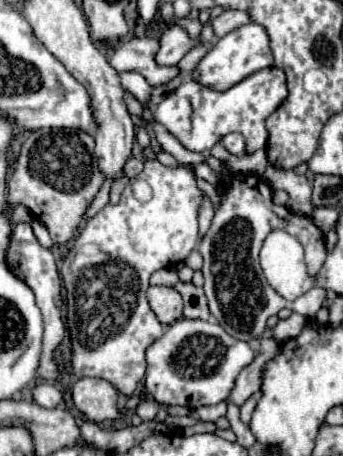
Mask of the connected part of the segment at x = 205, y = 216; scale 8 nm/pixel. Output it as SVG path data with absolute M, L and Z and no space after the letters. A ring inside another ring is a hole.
M208 195L202 197L202 205L200 205L200 211L198 211L198 223L200 223L200 237L202 233L206 233L206 229L210 227L210 221L214 217L214 207L212 207L212 201Z

